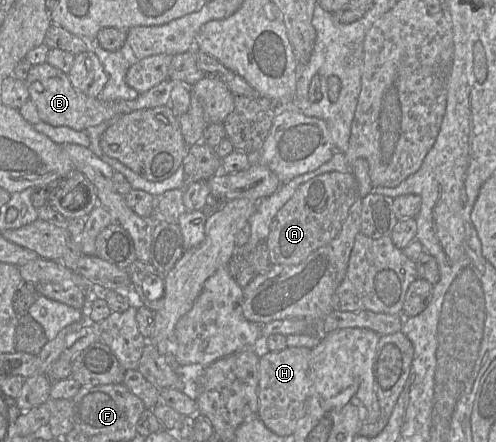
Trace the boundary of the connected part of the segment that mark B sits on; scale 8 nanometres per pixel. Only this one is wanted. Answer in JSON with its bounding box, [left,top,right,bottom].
[25,62,176,131]

